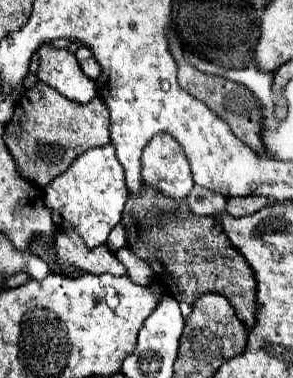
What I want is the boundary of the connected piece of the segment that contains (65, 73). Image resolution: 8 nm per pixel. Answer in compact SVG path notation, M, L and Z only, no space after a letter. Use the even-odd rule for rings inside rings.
M41 44L37 78L79 104L89 104L97 96L95 82L81 72L75 54L69 50L55 50L49 44Z

